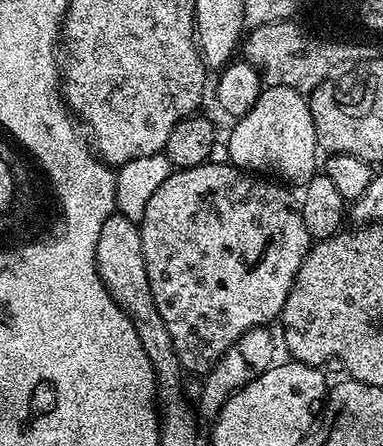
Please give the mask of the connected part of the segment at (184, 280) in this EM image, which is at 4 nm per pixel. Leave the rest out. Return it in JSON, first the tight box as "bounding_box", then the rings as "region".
{"bounding_box":[138,161,310,377],"region":[[[209,161],[197,167],[182,167],[173,170],[166,177],[162,185],[154,190],[153,196],[146,201],[145,213],[138,222],[141,231],[142,251],[145,254],[146,274],[149,277],[150,293],[153,294],[154,305],[158,307],[159,316],[166,323],[167,332],[173,342],[174,353],[177,354],[181,368],[185,372],[193,371],[197,377],[203,377],[212,370],[216,360],[230,350],[250,329],[262,327],[279,320],[280,311],[286,305],[286,297],[294,285],[294,277],[308,255],[310,236],[306,229],[306,221],[302,221],[300,200],[291,195],[287,186],[273,181],[268,177],[261,177],[256,173],[241,171],[239,167],[232,166],[231,162],[216,163]]]}

